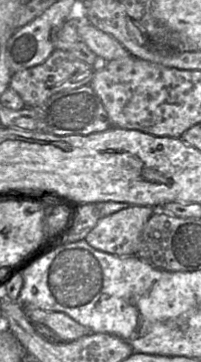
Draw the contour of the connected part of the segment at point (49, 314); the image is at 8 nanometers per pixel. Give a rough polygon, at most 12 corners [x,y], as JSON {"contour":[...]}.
{"contour":[[23,306],[32,323],[53,330],[61,342],[90,331],[63,312]]}

